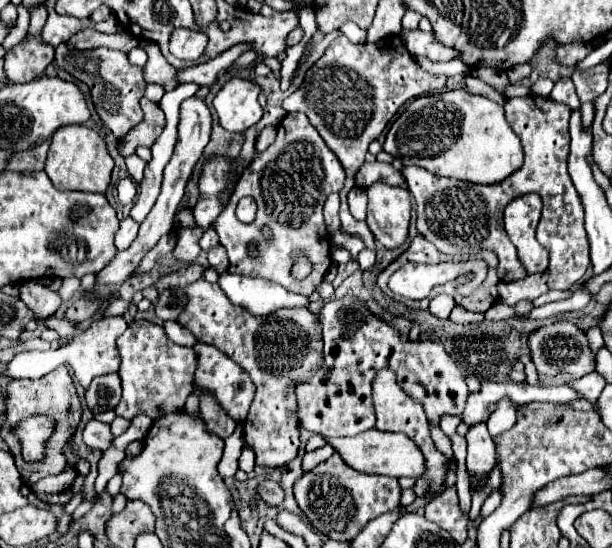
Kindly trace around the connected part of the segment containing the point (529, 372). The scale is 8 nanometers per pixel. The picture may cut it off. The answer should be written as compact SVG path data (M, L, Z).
M522 355L516 359L522 362L525 366L526 382L532 386L543 386L542 382L540 382L540 379L538 378L538 374L531 358L527 355Z

